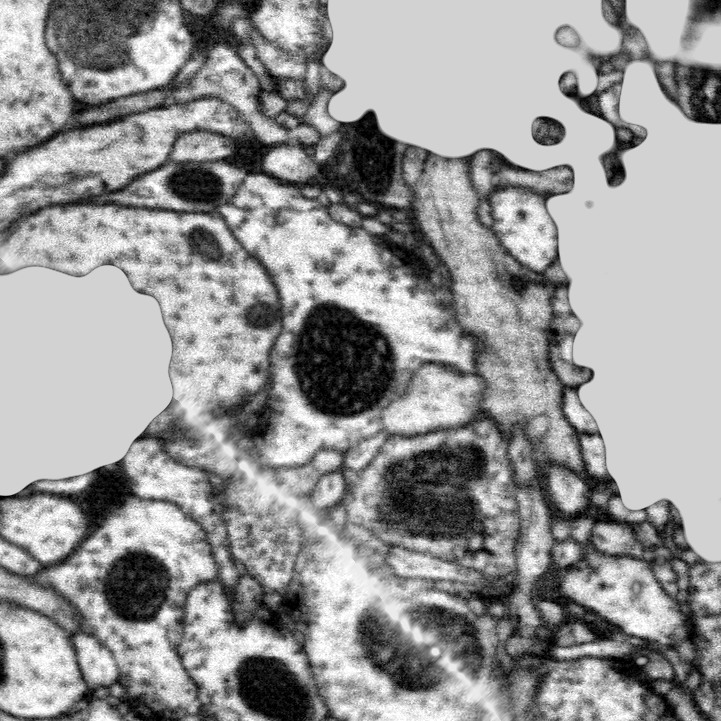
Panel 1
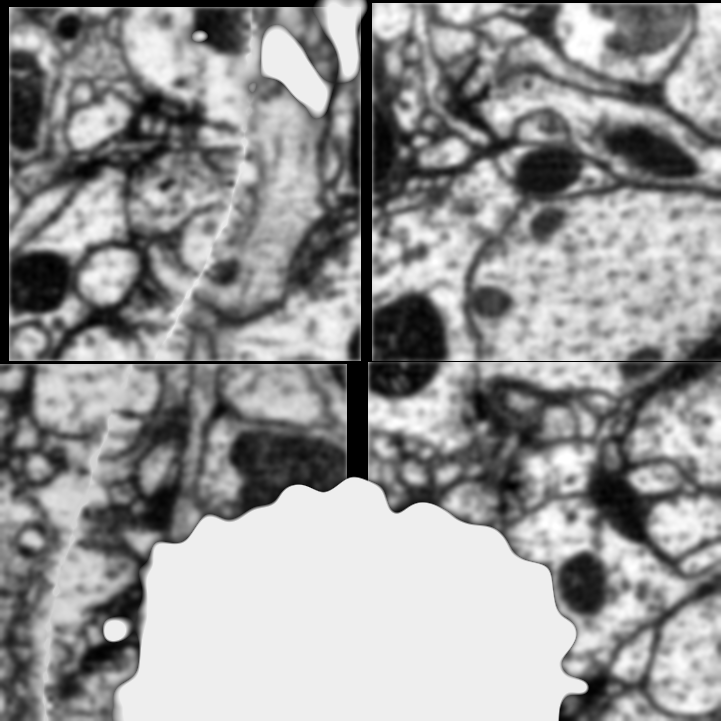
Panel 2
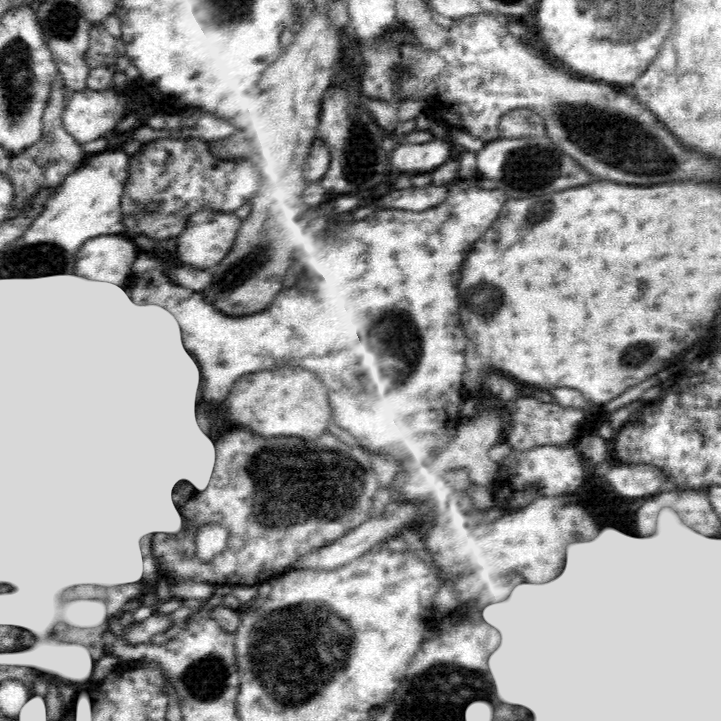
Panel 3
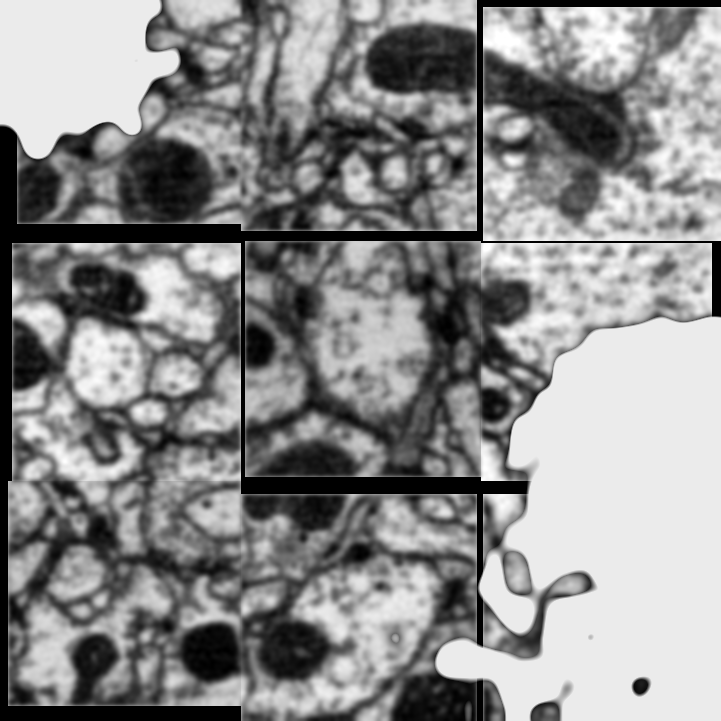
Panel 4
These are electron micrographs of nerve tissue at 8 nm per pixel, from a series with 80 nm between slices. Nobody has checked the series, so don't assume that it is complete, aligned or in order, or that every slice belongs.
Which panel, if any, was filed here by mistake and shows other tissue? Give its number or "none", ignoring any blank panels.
none

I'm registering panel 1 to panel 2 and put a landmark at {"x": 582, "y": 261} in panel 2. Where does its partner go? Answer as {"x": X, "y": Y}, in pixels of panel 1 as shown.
{"x": 160, "y": 275}

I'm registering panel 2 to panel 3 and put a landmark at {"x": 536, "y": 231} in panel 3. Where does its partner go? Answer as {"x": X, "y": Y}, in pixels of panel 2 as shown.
{"x": 554, "y": 232}

